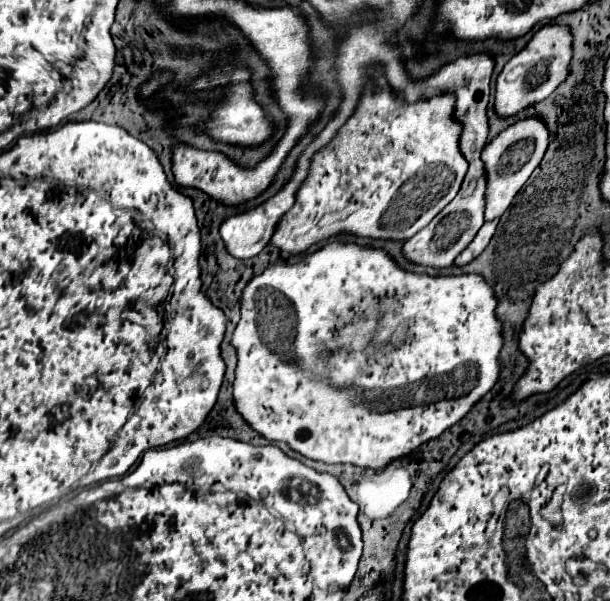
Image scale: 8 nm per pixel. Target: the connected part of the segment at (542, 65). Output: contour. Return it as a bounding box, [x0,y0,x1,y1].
[495,24,573,116]

